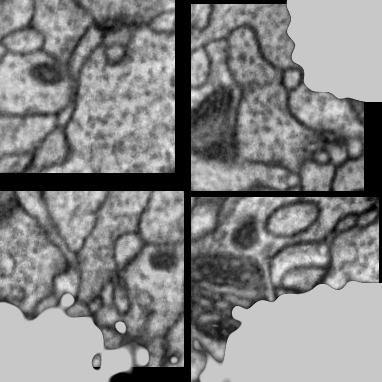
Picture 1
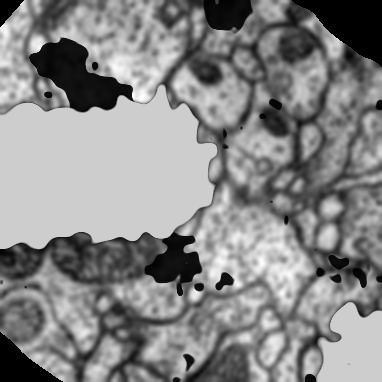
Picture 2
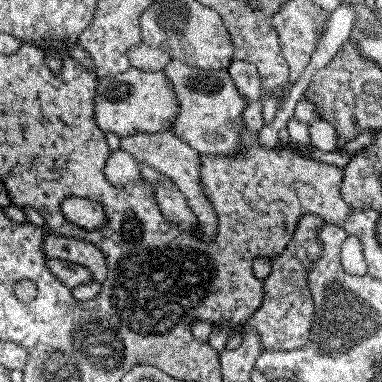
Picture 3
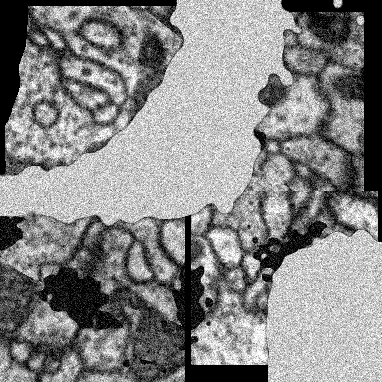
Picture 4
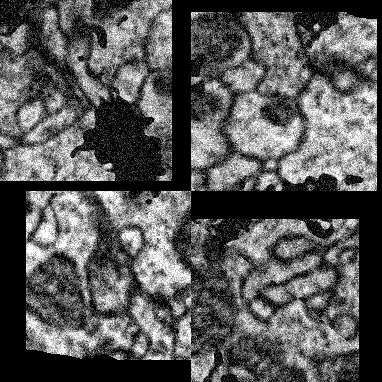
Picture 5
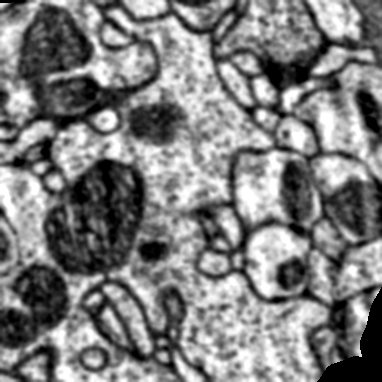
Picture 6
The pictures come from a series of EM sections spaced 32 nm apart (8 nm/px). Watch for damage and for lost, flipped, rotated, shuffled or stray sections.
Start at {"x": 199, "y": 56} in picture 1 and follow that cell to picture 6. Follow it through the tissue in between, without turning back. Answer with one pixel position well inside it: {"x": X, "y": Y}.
{"x": 114, "y": 36}

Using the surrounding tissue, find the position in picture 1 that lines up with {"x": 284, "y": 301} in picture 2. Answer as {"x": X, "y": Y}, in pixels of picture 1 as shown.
{"x": 220, "y": 25}

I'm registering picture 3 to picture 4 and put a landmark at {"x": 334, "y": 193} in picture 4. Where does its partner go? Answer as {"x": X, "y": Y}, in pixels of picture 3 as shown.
{"x": 354, "y": 29}

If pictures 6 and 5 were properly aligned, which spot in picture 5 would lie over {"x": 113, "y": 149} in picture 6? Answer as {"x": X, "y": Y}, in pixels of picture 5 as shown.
{"x": 161, "y": 235}

